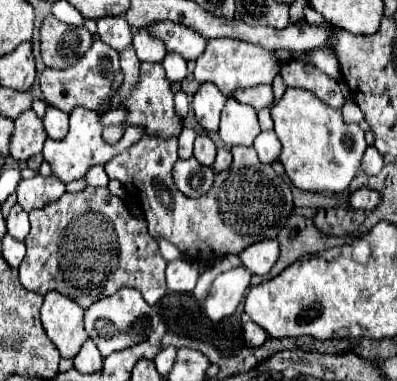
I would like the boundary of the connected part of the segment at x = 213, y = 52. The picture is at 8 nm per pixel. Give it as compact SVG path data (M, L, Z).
M216 38L210 40L206 50L196 60L194 78L198 82L212 82L216 84L226 96L230 96L238 88L248 88L256 84L272 84L272 80L280 74L280 58L272 50L262 50L260 46L242 42L242 40L230 40L230 38Z

